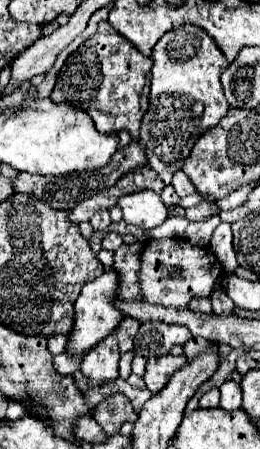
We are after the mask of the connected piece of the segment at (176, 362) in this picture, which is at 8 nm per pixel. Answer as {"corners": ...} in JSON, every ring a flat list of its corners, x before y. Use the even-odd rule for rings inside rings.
{"corners":[[167,354,167,356,159,356,159,358,151,358,147,360,147,370,145,370,145,384,147,388,157,394,159,390,165,388,165,384,169,382,171,374,175,374,177,370,181,370,183,366,187,366,187,356,173,356,173,354]]}

